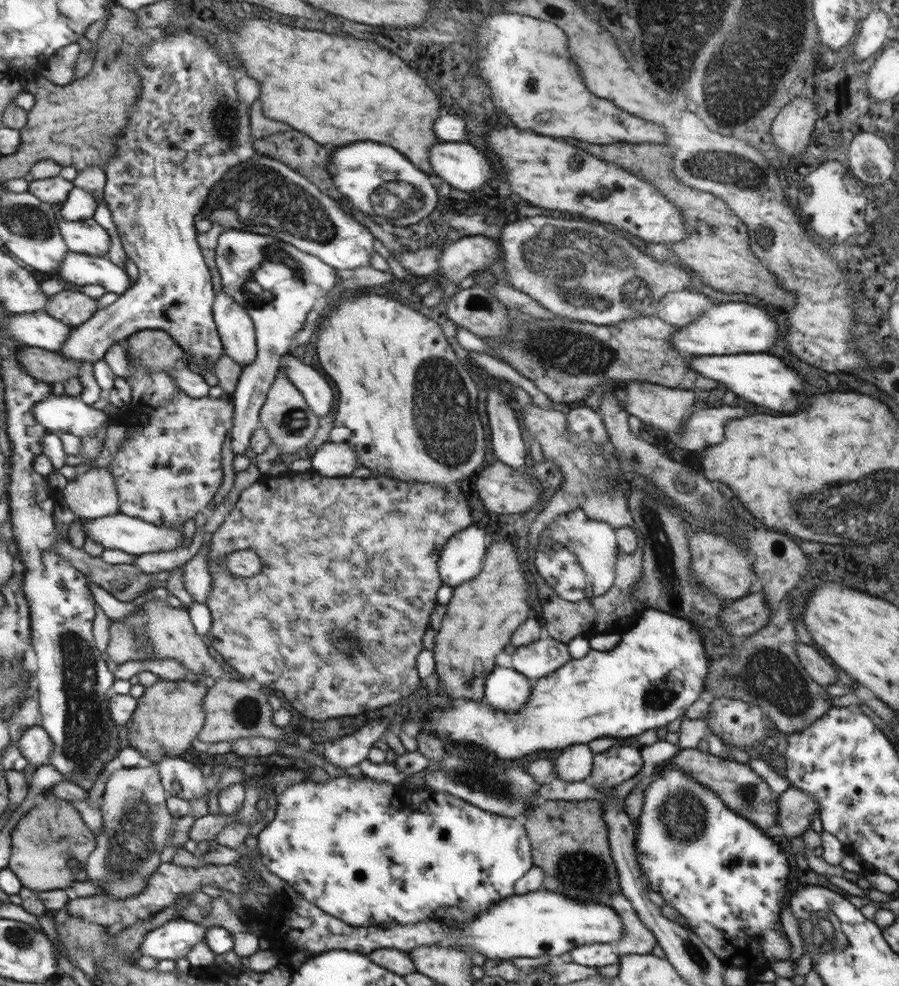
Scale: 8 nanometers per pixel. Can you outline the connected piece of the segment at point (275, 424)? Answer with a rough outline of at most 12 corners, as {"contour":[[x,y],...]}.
{"contour":[[281,369],[261,412],[281,455],[318,434],[320,415]]}

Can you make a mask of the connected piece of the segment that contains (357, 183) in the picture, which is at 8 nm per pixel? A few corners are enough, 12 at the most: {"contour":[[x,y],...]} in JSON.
{"contour":[[392,146],[336,148],[328,170],[352,208],[396,229],[438,204]]}

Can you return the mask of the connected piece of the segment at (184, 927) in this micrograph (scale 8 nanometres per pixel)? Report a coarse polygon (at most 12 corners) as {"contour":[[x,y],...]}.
{"contour":[[177,917],[150,930],[143,956],[186,958],[210,927]]}

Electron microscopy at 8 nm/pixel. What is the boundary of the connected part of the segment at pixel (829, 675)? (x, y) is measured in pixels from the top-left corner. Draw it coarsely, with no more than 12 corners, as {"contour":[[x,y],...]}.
{"contour":[[798,642],[796,654],[820,686],[836,684],[838,673],[815,646]]}

